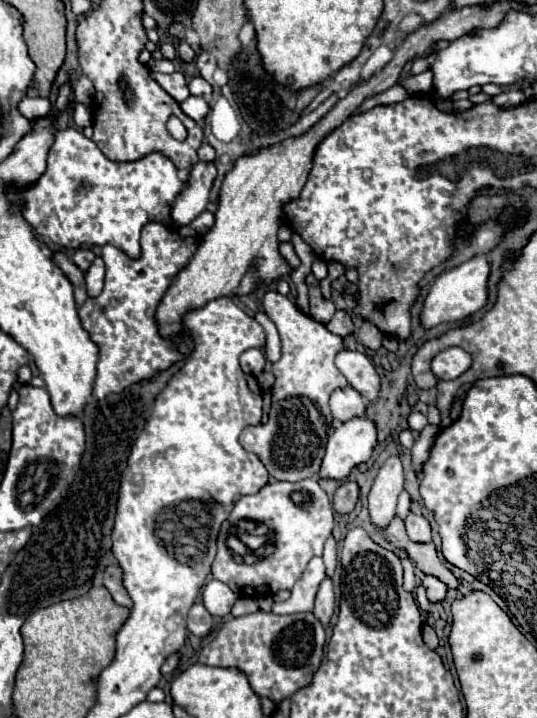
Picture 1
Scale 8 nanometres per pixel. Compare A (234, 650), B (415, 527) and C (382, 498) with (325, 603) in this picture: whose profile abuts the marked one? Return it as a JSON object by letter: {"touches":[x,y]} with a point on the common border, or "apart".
{"A":{"touches":[318,620]},"B":"apart","C":"apart"}

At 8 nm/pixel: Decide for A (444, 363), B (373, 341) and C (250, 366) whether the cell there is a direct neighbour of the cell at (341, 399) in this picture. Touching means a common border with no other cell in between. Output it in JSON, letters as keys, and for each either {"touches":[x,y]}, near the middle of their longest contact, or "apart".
{"A":"apart","B":"apart","C":"apart"}

